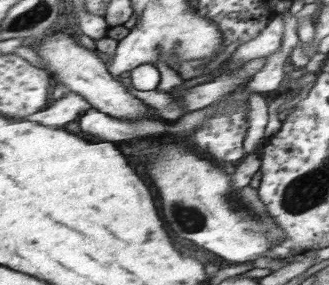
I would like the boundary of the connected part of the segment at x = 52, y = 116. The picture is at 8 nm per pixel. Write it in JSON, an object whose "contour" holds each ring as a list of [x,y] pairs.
{"contour":[[[69,91],[61,99],[52,101],[47,107],[33,115],[21,117],[21,120],[36,121],[41,125],[52,128],[63,127],[65,123],[75,121],[77,117],[81,117],[86,111],[93,108],[93,105],[79,93]]]}

